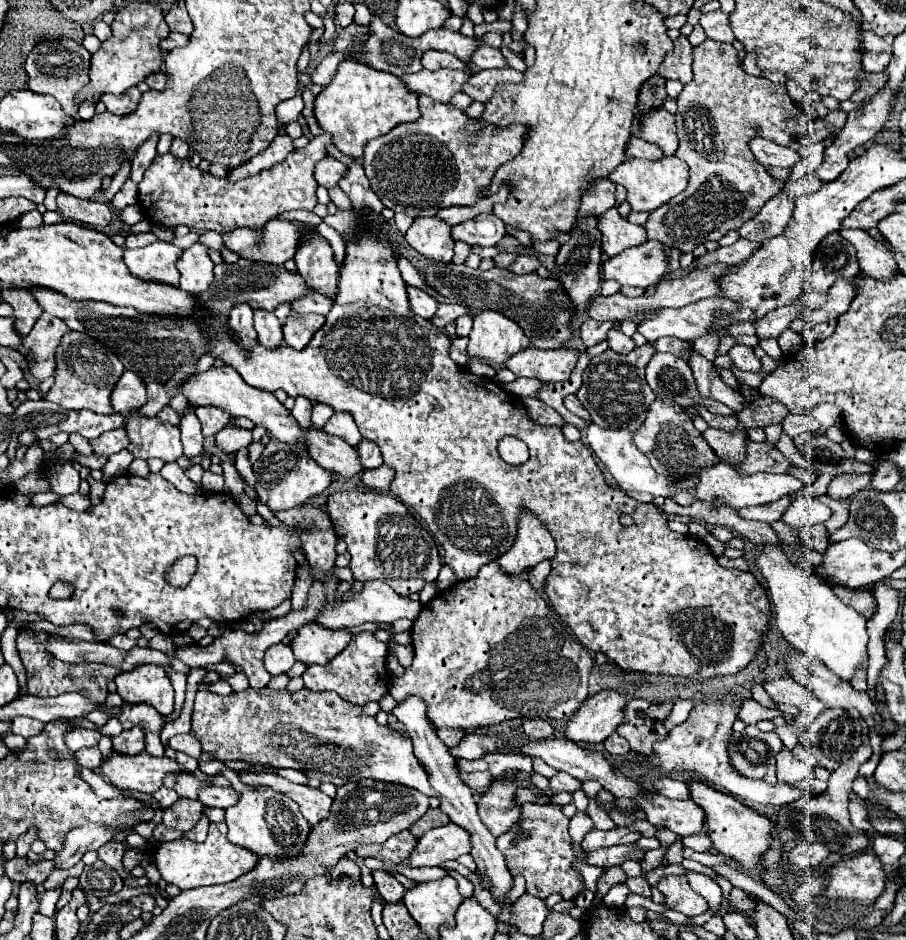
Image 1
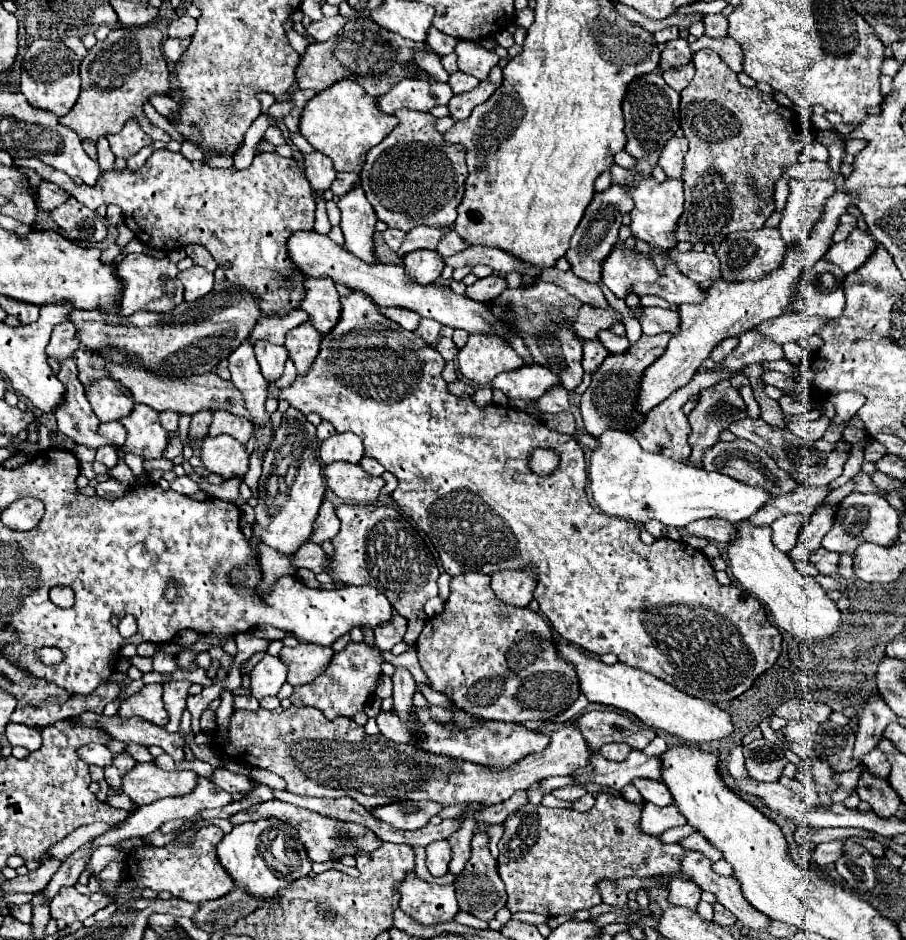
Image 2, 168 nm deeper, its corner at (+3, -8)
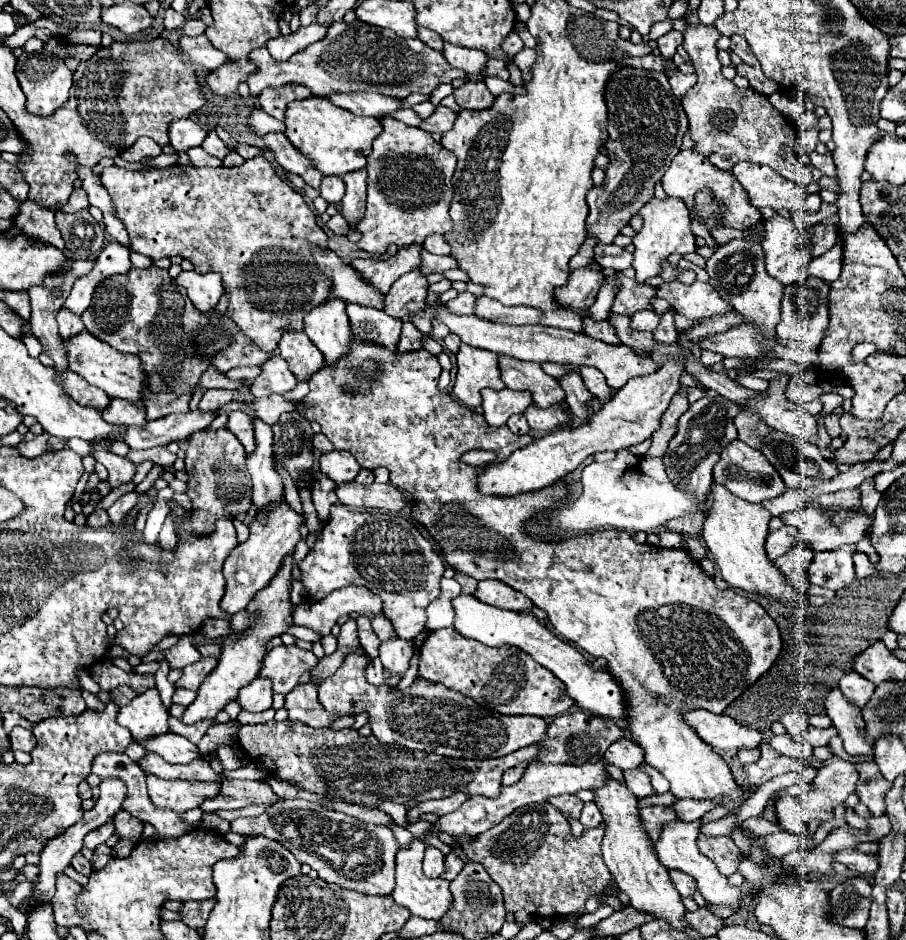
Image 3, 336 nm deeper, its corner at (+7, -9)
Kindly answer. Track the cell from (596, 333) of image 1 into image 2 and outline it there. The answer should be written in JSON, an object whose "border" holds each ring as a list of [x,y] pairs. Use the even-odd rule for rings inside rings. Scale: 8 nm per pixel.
{"border":[[[598,339],[584,341],[584,359],[582,359],[584,371],[592,375],[600,367],[600,363],[606,359],[606,355],[608,355],[608,351],[604,349],[604,345],[600,345]]]}

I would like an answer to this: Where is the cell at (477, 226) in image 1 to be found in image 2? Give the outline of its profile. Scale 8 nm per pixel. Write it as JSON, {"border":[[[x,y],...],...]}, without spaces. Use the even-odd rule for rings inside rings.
{"border":[[[448,231],[448,233],[438,241],[436,251],[438,251],[442,257],[446,257],[446,255],[456,255],[456,253],[464,251],[466,247],[468,247],[468,245],[466,245],[454,231]]]}

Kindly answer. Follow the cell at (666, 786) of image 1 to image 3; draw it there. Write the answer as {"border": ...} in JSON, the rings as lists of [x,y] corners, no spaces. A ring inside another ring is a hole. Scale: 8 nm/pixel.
{"border":[[[638,768],[624,772],[624,780],[626,780],[626,786],[628,786],[636,796],[652,796],[652,794],[654,794],[654,788],[652,788],[652,784],[650,784],[650,778],[648,778],[644,772],[640,772]]]}

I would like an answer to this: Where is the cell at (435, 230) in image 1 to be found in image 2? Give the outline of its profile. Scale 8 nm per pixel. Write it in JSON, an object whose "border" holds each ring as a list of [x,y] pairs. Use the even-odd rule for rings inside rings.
{"border":[[[412,251],[412,255],[402,259],[402,263],[408,277],[420,285],[432,285],[444,269],[444,263],[440,263],[440,255],[436,251]]]}

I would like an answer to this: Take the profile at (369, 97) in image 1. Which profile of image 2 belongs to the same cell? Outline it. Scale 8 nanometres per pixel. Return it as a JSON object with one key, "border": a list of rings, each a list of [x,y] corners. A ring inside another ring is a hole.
{"border":[[[344,79],[314,95],[300,115],[300,135],[320,153],[332,159],[336,171],[360,173],[366,153],[370,147],[378,145],[394,127],[398,119],[394,115],[384,115],[376,107],[376,99],[372,99],[358,83]]]}

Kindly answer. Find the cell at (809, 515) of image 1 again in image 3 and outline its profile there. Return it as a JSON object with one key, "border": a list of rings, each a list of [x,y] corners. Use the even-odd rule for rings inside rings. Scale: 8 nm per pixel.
{"border":[[[782,526],[774,532],[768,534],[766,538],[766,552],[770,560],[776,560],[778,556],[782,556],[784,552],[788,552],[788,548],[792,548],[792,544],[796,542],[796,528],[792,526]]]}

